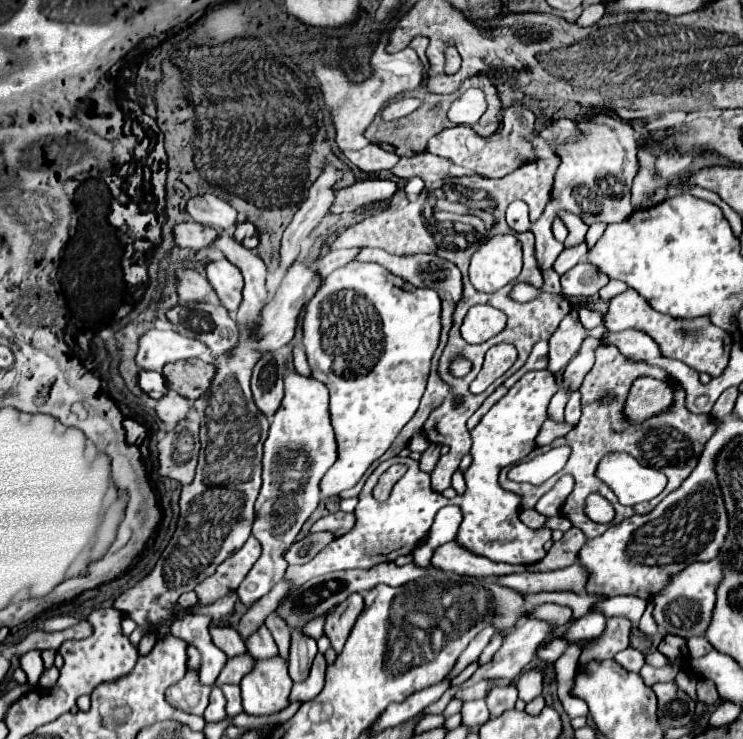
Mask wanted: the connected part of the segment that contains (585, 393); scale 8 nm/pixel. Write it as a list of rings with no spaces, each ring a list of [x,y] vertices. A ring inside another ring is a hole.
[[[600,345],[595,350],[594,367],[588,371],[588,375],[584,377],[584,383],[580,387],[584,423],[578,423],[566,437],[557,438],[550,445],[535,447],[536,455],[539,455],[556,447],[556,445],[570,445],[570,449],[572,449],[570,459],[568,459],[566,467],[558,473],[558,475],[570,473],[570,475],[576,477],[576,487],[574,487],[572,495],[568,497],[568,501],[564,503],[564,517],[568,517],[574,523],[574,527],[578,527],[588,539],[600,537],[610,525],[616,525],[622,519],[628,519],[636,513],[650,513],[670,491],[680,487],[680,483],[692,473],[692,469],[696,467],[696,463],[700,459],[700,453],[702,453],[706,441],[716,431],[716,425],[712,425],[710,415],[702,415],[702,413],[696,415],[696,413],[690,413],[686,409],[686,393],[676,383],[674,383],[674,405],[666,413],[662,413],[658,417],[652,417],[652,419],[648,419],[646,423],[640,423],[640,425],[630,425],[628,421],[624,421],[622,407],[624,407],[624,401],[626,401],[628,389],[630,389],[632,381],[642,377],[642,375],[660,377],[660,369],[654,367],[654,365],[640,365],[636,361],[626,359],[624,355],[620,355],[620,351],[614,345]],[[616,451],[624,451],[624,453],[632,455],[634,459],[638,459],[640,463],[660,469],[668,477],[666,489],[650,502],[636,505],[636,507],[622,507],[618,503],[616,495],[612,493],[612,489],[608,489],[606,485],[602,485],[596,479],[596,465],[600,463],[600,459],[604,455],[616,453]],[[592,491],[598,491],[602,497],[606,497],[612,503],[616,515],[610,523],[594,523],[584,513],[586,497]]]

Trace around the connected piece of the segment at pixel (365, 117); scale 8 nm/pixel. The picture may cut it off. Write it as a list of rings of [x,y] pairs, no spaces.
[[[384,33],[380,37],[374,53],[370,57],[374,75],[364,79],[362,83],[348,81],[342,67],[338,67],[338,65],[326,65],[326,63],[314,65],[314,75],[320,83],[322,93],[326,95],[326,105],[330,107],[330,113],[332,113],[332,123],[336,127],[336,143],[340,149],[359,150],[368,145],[369,141],[364,137],[364,131],[374,121],[374,117],[380,113],[380,109],[392,97],[412,91],[412,89],[420,87],[424,81],[424,65],[412,47],[406,47],[404,51],[390,55],[386,51],[386,45],[388,45],[388,33]]]

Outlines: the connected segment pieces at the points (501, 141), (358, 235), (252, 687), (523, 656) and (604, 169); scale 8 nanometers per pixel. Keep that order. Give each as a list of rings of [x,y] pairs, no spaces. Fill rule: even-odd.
[[[516,103],[514,110],[502,110],[502,124],[504,129],[500,129],[500,133],[494,133],[490,137],[480,137],[476,135],[474,129],[466,129],[466,125],[454,125],[448,127],[444,131],[440,131],[438,135],[434,135],[428,141],[428,153],[440,155],[440,157],[448,157],[452,159],[456,165],[462,165],[466,169],[472,169],[480,175],[486,177],[504,177],[512,171],[516,171],[518,167],[522,167],[524,163],[530,163],[536,159],[534,147],[532,147],[532,139],[534,139],[535,115],[532,111],[520,107],[520,103]]]
[[[424,191],[414,203],[408,203],[404,209],[384,209],[376,215],[366,217],[354,227],[348,227],[342,231],[330,249],[348,249],[348,247],[380,247],[392,255],[416,255],[417,253],[434,253],[438,251],[438,243],[434,235],[426,229],[423,208],[428,198],[428,192]]]
[[[284,659],[256,661],[256,667],[242,679],[242,707],[248,715],[268,717],[290,705],[292,679]]]
[[[528,619],[524,625],[504,637],[502,647],[496,651],[490,663],[476,669],[476,673],[460,687],[470,687],[480,679],[506,679],[514,681],[522,667],[534,659],[536,647],[554,631],[554,625],[542,619]]]
[[[598,113],[590,121],[580,121],[580,129],[584,131],[584,139],[576,139],[576,143],[568,143],[568,147],[556,147],[556,155],[562,159],[550,203],[546,205],[542,217],[528,225],[527,216],[523,212],[523,201],[513,201],[506,210],[506,222],[516,232],[530,230],[535,237],[535,257],[542,271],[552,268],[556,258],[564,249],[563,243],[554,239],[552,223],[560,211],[570,211],[582,217],[586,225],[592,223],[616,223],[628,219],[632,215],[630,203],[630,185],[638,173],[638,145],[632,131],[632,125],[612,117],[608,113]]]

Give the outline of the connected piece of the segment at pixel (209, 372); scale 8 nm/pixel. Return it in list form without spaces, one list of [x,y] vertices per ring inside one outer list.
[[[186,359],[168,363],[162,375],[168,379],[172,391],[194,401],[210,389],[210,383],[216,375],[216,367],[202,359]]]

